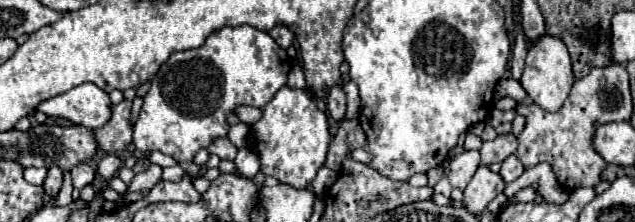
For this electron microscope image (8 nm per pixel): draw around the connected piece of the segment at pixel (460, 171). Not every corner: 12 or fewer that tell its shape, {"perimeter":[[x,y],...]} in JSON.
{"perimeter":[[479,151],[451,157],[449,183],[465,189],[479,167]]}

